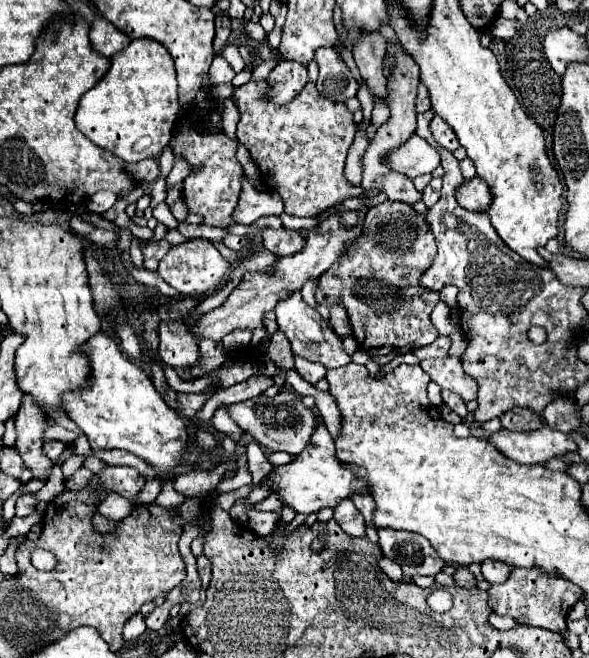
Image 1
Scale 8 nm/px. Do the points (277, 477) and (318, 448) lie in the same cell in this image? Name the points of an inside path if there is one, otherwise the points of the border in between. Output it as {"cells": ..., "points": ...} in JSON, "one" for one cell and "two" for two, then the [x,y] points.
{"cells":"one","points":[[309,463]]}

